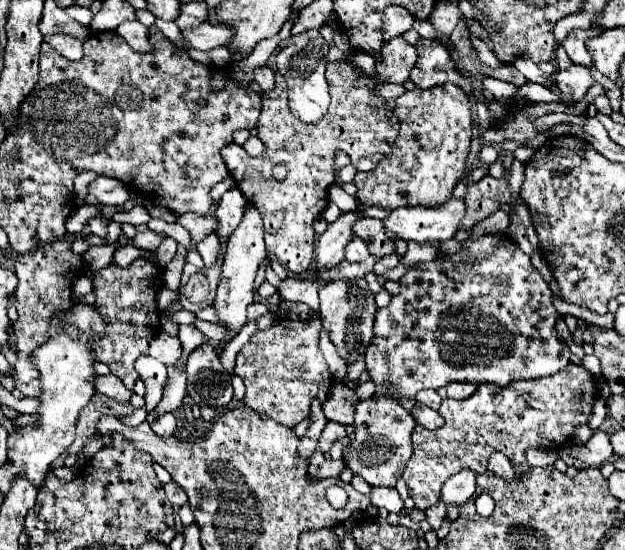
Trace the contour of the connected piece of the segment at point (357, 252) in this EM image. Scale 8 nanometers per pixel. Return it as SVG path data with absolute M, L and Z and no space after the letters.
M355 237L345 249L347 261L365 261L367 257L369 257L369 245L365 245L365 241L361 241L359 237Z

